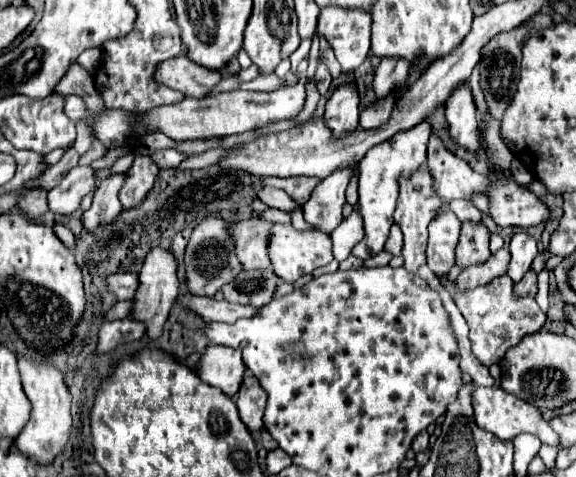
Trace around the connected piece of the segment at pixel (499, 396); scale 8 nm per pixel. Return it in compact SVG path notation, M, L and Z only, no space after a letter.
M477 388L475 394L473 394L473 410L475 410L477 426L481 426L483 430L499 436L501 440L511 440L521 432L529 432L529 434L539 436L539 440L543 444L559 446L559 436L549 426L549 422L541 416L541 412L535 406L521 402L521 398L515 398L513 394L509 394L501 388Z

